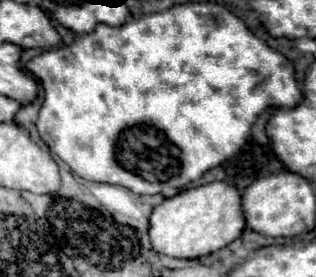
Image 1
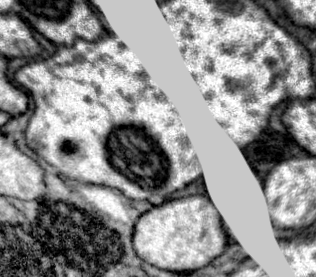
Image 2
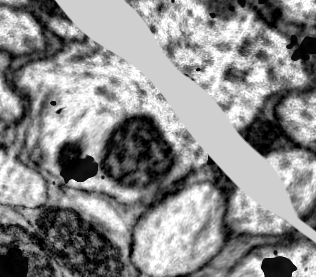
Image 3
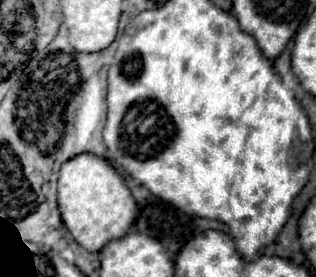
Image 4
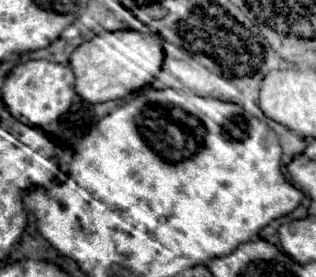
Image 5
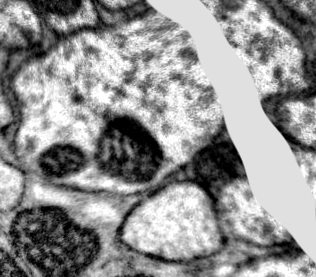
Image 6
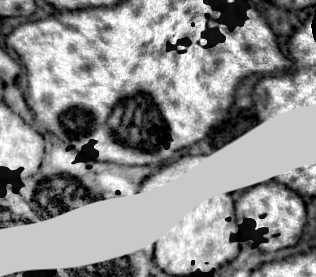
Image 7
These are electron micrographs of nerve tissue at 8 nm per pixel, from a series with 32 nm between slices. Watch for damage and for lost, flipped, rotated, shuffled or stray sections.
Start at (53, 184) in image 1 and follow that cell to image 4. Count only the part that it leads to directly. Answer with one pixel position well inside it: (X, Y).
(92, 5)

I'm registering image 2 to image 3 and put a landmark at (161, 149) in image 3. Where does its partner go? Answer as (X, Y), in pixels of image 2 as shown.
(158, 159)

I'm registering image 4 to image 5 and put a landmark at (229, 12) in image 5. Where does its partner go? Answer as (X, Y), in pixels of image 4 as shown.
(18, 92)

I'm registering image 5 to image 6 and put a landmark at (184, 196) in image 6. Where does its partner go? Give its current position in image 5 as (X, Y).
(105, 88)

